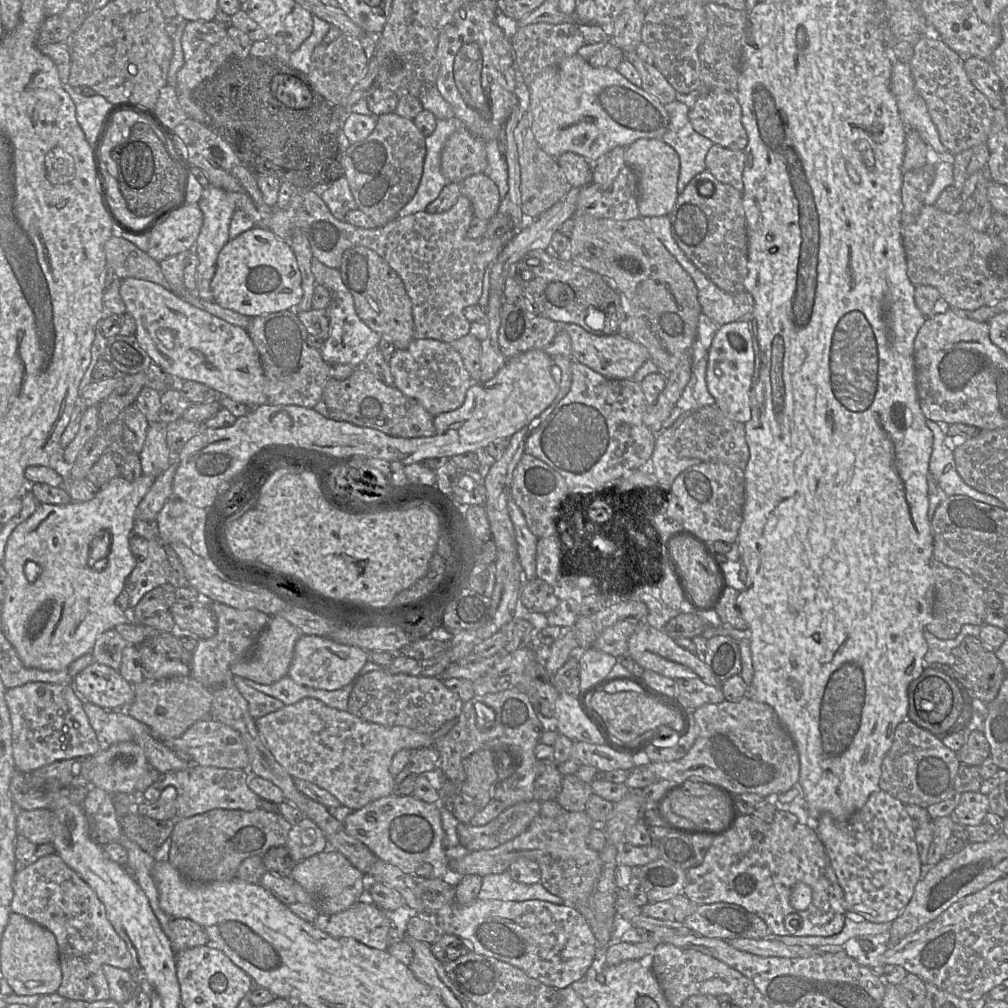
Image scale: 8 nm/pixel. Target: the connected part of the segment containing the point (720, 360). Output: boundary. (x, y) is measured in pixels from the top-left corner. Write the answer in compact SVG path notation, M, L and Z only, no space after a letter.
M734 321L720 326L708 351L706 383L723 414L743 424L751 418L750 390L755 366L750 321Z

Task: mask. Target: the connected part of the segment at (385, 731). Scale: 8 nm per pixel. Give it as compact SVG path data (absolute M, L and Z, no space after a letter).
M314 698L285 705L255 720L257 731L267 748L293 779L325 789L351 811L393 793L395 778L389 769L397 752L403 749L415 752L433 747L456 723L457 719L449 721L437 731L424 734L404 726L387 727L366 722Z

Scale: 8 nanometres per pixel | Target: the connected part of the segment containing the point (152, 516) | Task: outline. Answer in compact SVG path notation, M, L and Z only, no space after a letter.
M178 459L172 461L168 469L156 477L136 509L135 520L156 520L165 503L173 497L173 480L177 466Z

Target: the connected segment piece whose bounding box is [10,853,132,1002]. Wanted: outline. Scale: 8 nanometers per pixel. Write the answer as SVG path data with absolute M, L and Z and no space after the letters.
M50 854L47 856L43 856L39 858L35 863L26 867L25 869L16 872L13 879L13 890L14 895L10 904L11 912L18 913L26 918L40 924L41 926L50 930L56 937L57 944L58 944L58 951L59 951L59 961L62 970L62 981L57 990L57 993L66 998L67 1000L81 1000L86 1002L94 1002L99 1000L108 1000L110 999L110 991L108 987L107 980L103 973L102 966L107 964L110 966L114 966L116 968L130 970L132 967L132 958L131 954L126 946L124 940L116 933L112 925L110 924L106 912L105 907L98 899L96 893L89 887L87 883L85 883L78 874L73 871L70 867L66 865L66 863L62 860L62 858L58 854Z

